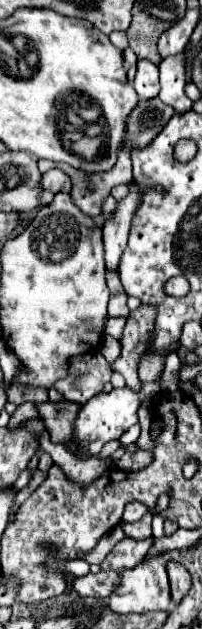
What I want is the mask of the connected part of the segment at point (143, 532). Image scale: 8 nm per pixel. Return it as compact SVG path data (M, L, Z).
M147 512L141 520L137 520L137 522L133 522L133 524L125 524L125 526L121 526L121 528L123 528L125 536L129 536L129 538L133 538L133 540L147 540L147 538L153 536L153 534L151 534L151 520L153 520L153 516Z

